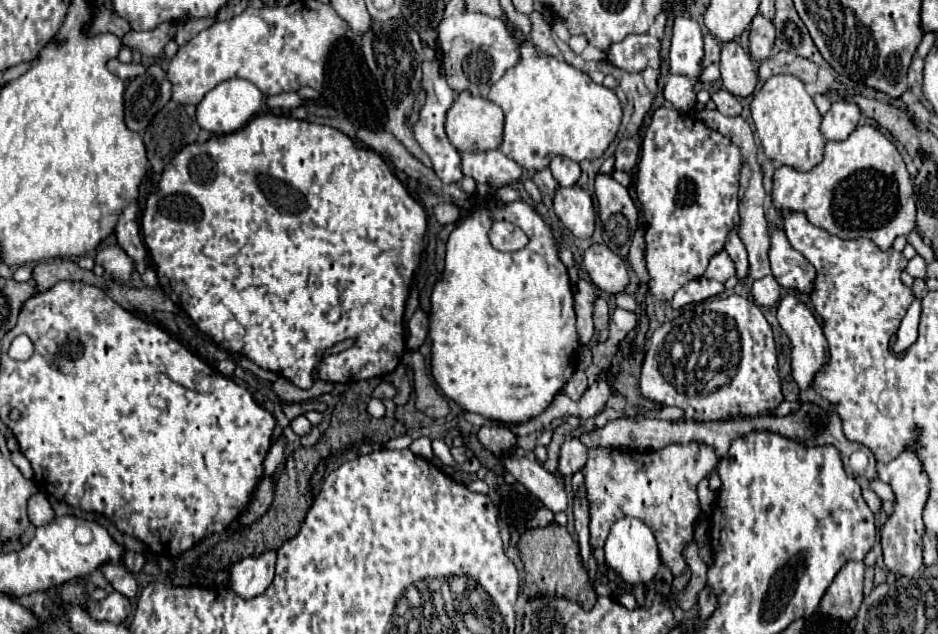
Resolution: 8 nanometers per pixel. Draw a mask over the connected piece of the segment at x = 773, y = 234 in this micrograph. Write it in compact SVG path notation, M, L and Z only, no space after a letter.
M770 225L770 239L772 247L768 251L770 255L770 267L772 275L782 287L792 287L800 291L810 291L810 283L814 281L814 267L788 243L784 231L776 225Z

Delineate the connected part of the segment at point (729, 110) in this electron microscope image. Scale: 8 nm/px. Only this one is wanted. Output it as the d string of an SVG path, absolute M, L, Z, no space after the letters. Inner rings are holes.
M726 89L716 91L716 93L712 95L712 101L716 103L718 111L724 113L724 115L728 115L728 117L734 117L734 115L740 115L740 113L742 113L740 101L738 101L732 93L728 93Z

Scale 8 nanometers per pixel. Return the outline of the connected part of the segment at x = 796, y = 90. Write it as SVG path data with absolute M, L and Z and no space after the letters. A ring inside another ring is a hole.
M774 75L762 85L760 93L754 95L750 109L756 135L760 137L762 149L768 159L800 171L810 171L822 161L826 139L820 131L820 113L798 77Z

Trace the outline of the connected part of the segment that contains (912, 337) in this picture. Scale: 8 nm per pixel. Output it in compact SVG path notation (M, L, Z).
M914 299L910 309L906 311L902 323L900 323L898 333L896 333L896 345L894 345L896 353L906 351L916 341L916 337L918 337L918 321L920 321L920 301Z

